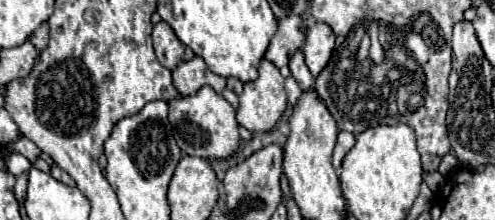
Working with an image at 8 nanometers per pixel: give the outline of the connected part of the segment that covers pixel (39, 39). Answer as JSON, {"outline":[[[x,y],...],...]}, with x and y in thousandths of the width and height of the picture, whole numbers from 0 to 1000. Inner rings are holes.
{"outline":[[[87,105],[63,168],[59,168],[59,186],[83,232],[83,223],[91,223],[95,214],[95,195],[99,195],[99,114],[95,105]]]}

